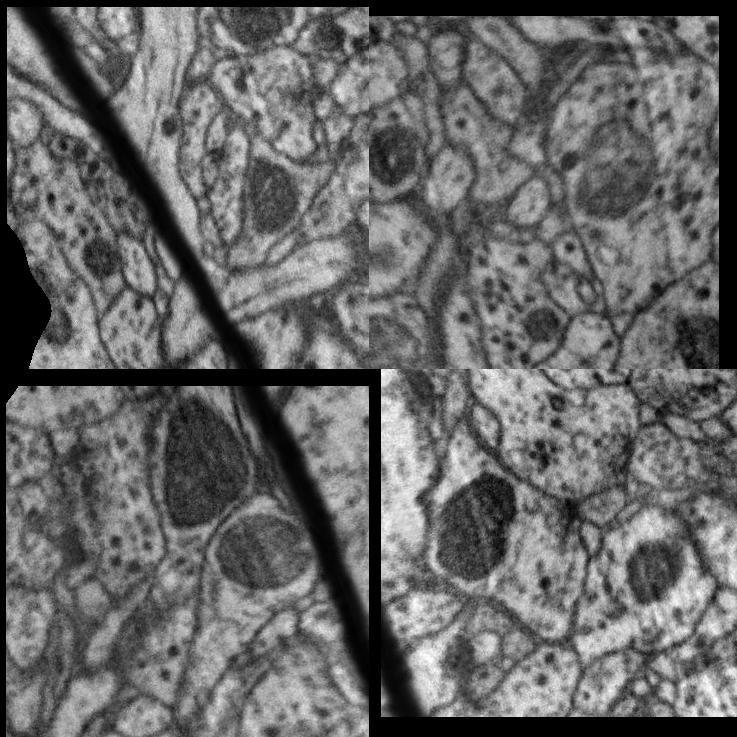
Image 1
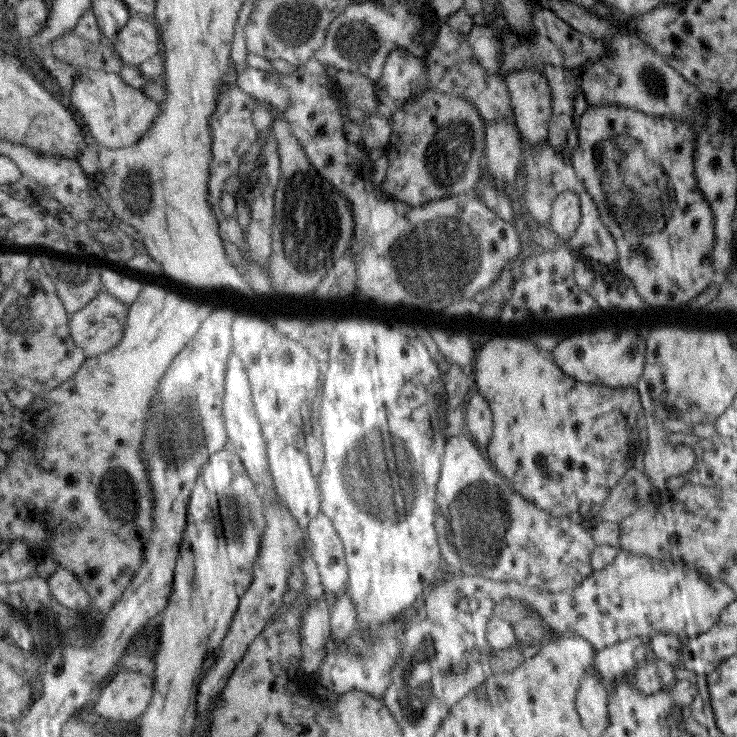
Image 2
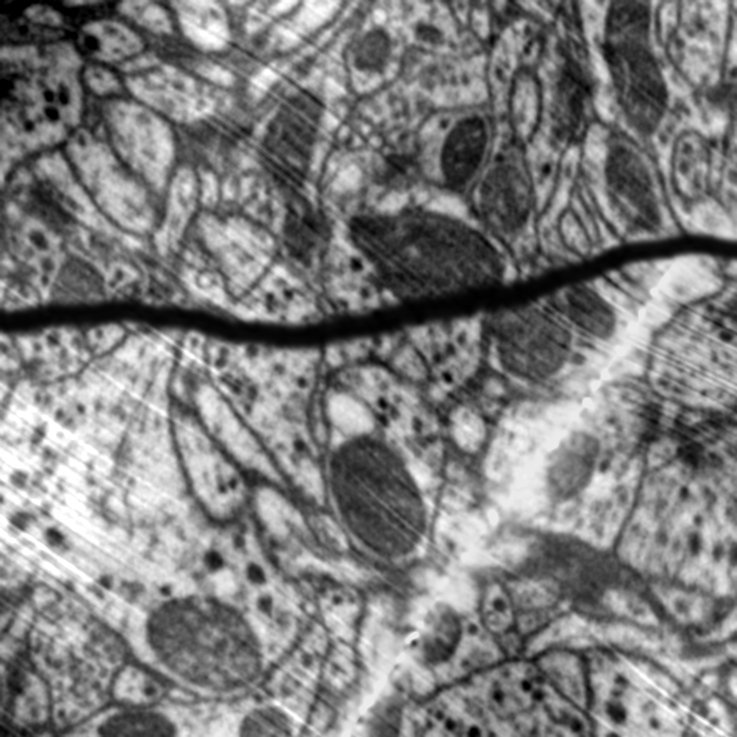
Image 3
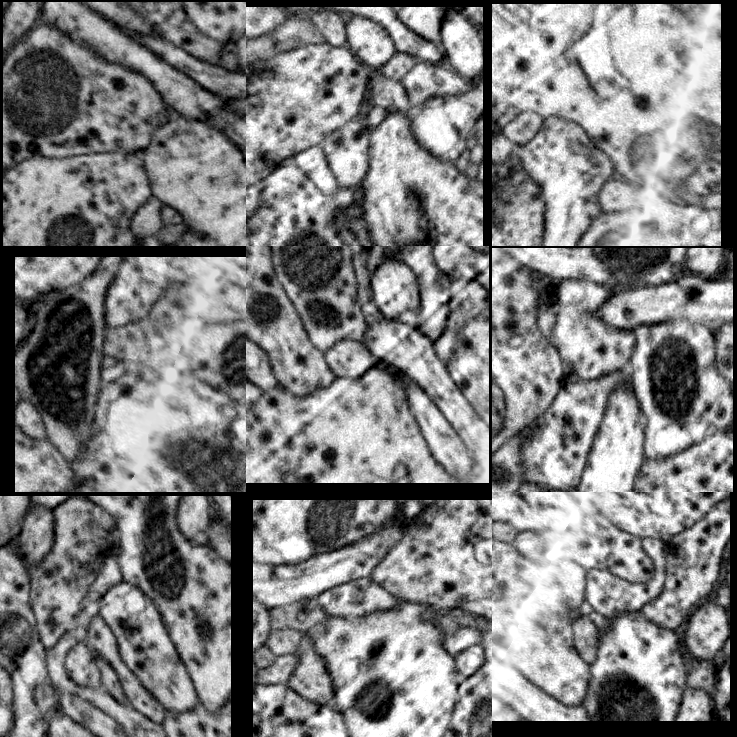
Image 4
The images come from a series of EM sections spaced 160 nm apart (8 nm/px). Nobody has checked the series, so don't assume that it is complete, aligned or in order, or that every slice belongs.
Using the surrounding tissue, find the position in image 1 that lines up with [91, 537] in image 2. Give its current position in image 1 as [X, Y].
[114, 565]

